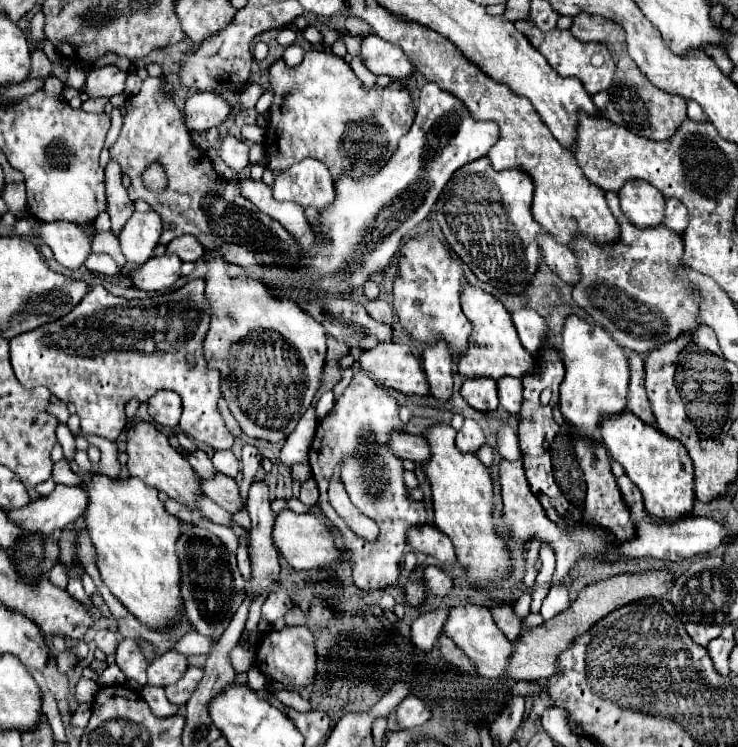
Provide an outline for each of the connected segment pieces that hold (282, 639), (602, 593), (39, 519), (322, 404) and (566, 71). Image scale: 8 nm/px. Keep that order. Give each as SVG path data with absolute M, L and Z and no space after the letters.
M284 627L282 631L268 631L262 635L258 651L256 651L256 667L264 673L268 681L276 681L286 685L288 689L292 687L306 687L312 683L314 673L316 673L316 645L314 645L314 635L310 633L308 627Z
M642 571L642 573L620 573L596 583L586 585L576 601L556 617L544 621L538 627L532 627L530 631L524 631L516 641L514 641L514 653L510 655L510 661L506 665L506 677L512 679L514 683L520 681L538 681L538 679L548 679L554 673L554 663L556 657L574 641L576 635L582 635L582 631L588 631L598 619L606 617L610 611L638 601L646 597L664 597L674 585L674 575L672 571Z
M58 485L48 497L36 499L20 509L10 509L8 519L18 523L28 531L44 531L52 535L54 531L64 531L68 523L76 521L86 509L86 495L78 487Z
M332 391L324 393L315 406L315 413L318 420L326 417L331 411L334 403L334 394Z
M522 19L514 23L516 29L528 37L528 41L532 43L534 49L538 49L546 61L562 75L562 77L576 77L580 79L580 83L584 85L588 95L596 95L600 91L608 91L612 87L614 81L614 73L616 73L616 65L606 49L604 43L584 43L578 41L574 35L570 35L570 31L558 31L552 29L548 33L538 31L538 27L534 27L534 23L530 23L530 19Z

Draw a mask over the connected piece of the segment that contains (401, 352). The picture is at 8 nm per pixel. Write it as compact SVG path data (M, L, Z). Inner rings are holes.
M382 341L376 347L362 351L358 365L360 371L368 373L374 381L378 381L378 385L386 389L396 389L404 395L428 393L424 371L406 345Z

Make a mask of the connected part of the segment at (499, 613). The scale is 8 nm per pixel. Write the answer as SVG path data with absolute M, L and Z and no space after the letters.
M508 603L496 605L496 607L492 607L490 611L492 611L492 615L494 615L496 625L504 631L504 635L506 635L510 641L520 635L520 625L522 625L522 621L514 615L512 605L508 605Z

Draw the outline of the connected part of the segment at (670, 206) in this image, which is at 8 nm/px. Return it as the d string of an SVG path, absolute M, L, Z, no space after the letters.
M666 199L666 205L664 205L664 225L670 231L682 233L686 229L686 223L688 223L686 207L682 207L682 203L678 203L678 199Z

